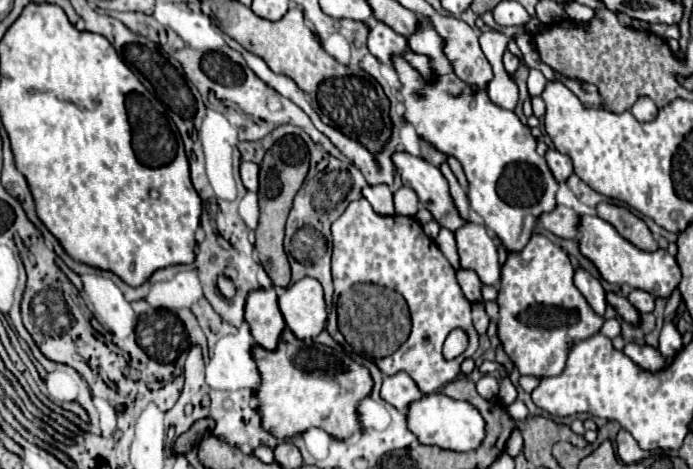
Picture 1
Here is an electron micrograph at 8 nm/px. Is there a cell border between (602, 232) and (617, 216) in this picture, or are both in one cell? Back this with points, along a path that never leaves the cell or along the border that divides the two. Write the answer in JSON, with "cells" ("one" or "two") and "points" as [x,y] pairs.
{"cells":"two","points":[[597,215],[602,220],[608,222],[608,224],[611,224],[622,238],[634,244],[636,248],[646,252],[655,252],[659,248]]}

